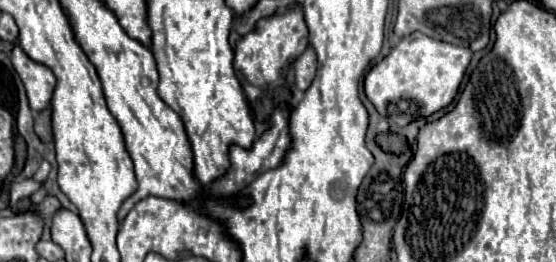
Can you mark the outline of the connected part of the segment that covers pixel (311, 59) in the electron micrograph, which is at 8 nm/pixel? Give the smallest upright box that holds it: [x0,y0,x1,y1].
[295,46,317,90]

